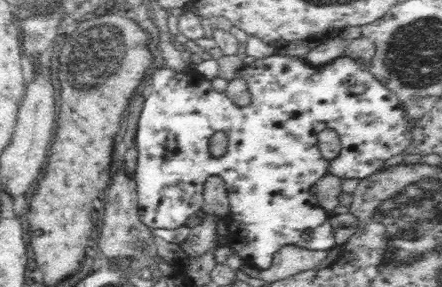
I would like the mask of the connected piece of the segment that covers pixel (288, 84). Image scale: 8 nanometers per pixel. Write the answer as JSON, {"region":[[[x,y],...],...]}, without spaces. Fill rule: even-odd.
{"region":[[[280,54],[270,55],[270,57],[262,57],[256,59],[248,66],[238,69],[238,76],[246,80],[248,90],[250,90],[250,97],[252,103],[245,105],[243,108],[234,104],[234,101],[226,95],[226,92],[218,92],[218,89],[211,87],[211,81],[203,79],[198,71],[184,71],[175,72],[170,68],[157,68],[152,71],[151,81],[147,83],[147,90],[144,95],[143,108],[140,113],[137,134],[136,134],[136,147],[138,148],[137,166],[134,173],[134,181],[137,189],[137,212],[139,218],[144,225],[150,229],[178,229],[185,225],[186,221],[192,215],[202,211],[203,187],[205,180],[212,175],[220,176],[224,183],[228,185],[228,193],[230,193],[230,218],[228,220],[228,234],[226,235],[225,243],[229,248],[234,249],[234,252],[249,266],[254,267],[258,271],[266,271],[272,267],[274,255],[283,247],[294,245],[296,247],[310,249],[310,250],[332,250],[338,244],[335,242],[335,235],[333,233],[332,224],[330,223],[331,215],[327,211],[317,208],[315,198],[310,193],[312,185],[314,185],[321,177],[326,174],[334,174],[340,179],[364,179],[373,173],[379,171],[380,167],[384,165],[386,159],[394,157],[405,151],[410,145],[413,135],[411,134],[410,122],[405,120],[405,109],[401,101],[381,82],[373,76],[369,70],[370,65],[366,65],[365,61],[361,59],[353,59],[353,57],[346,57],[342,55],[338,59],[334,59],[328,65],[322,67],[311,67],[307,59],[296,58],[296,56],[284,56]],[[326,127],[334,129],[339,135],[341,141],[341,150],[339,156],[332,160],[325,160],[320,157],[317,149],[317,135]],[[218,131],[224,131],[228,135],[228,153],[222,157],[212,157],[208,151],[210,145],[210,137]],[[306,231],[313,231],[313,237],[310,241],[304,241],[302,235]]]}

